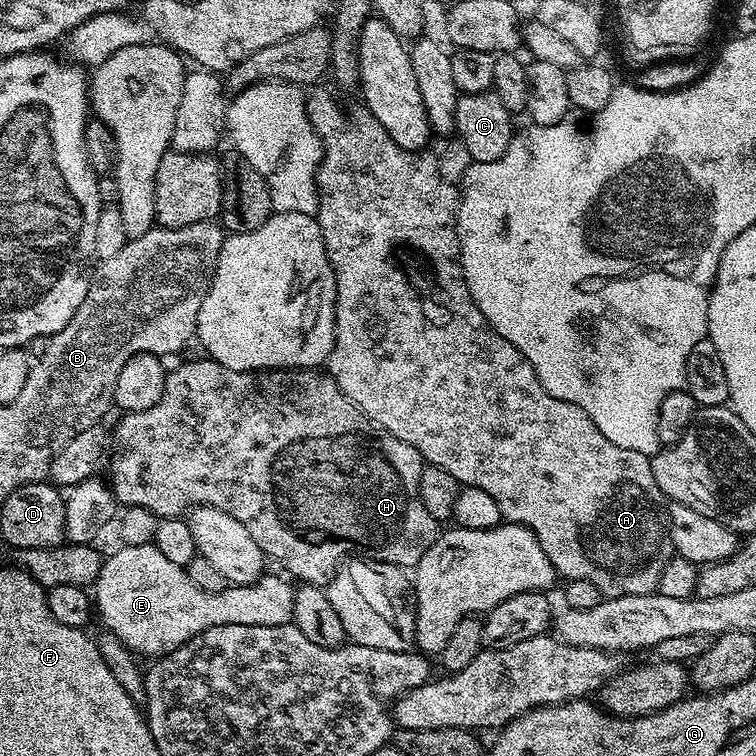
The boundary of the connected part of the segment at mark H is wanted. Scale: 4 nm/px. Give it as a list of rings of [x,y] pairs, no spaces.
[[[203,358],[204,360],[185,359],[173,372],[164,377],[164,389],[162,398],[150,406],[150,410],[141,412],[124,412],[121,420],[114,428],[114,451],[110,456],[110,468],[112,464],[112,480],[110,487],[117,505],[129,508],[130,506],[142,506],[144,510],[150,510],[158,518],[174,516],[191,509],[197,504],[209,504],[226,514],[230,518],[238,518],[246,530],[250,530],[250,538],[258,542],[265,557],[277,560],[283,571],[289,577],[297,576],[300,584],[318,584],[327,586],[334,578],[337,568],[345,558],[363,554],[382,564],[396,564],[405,570],[415,569],[416,564],[426,554],[442,532],[441,521],[434,519],[430,510],[422,506],[418,494],[418,482],[422,470],[426,467],[423,456],[414,450],[406,442],[394,438],[394,434],[376,427],[367,416],[364,416],[342,394],[342,390],[329,376],[327,371],[313,370],[310,368],[273,368],[258,372],[243,372],[242,370],[230,370],[230,366],[222,366],[216,360]]]

